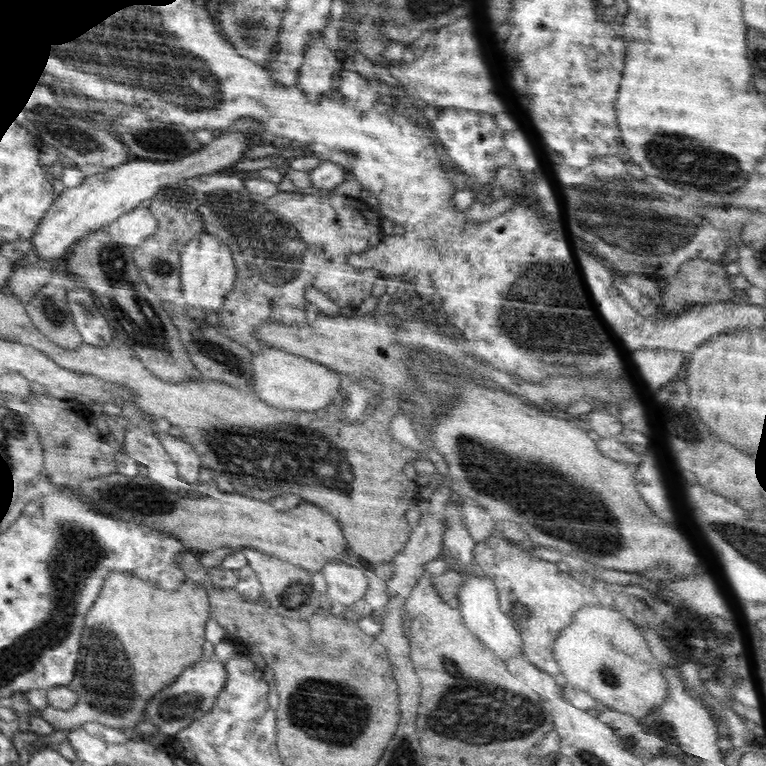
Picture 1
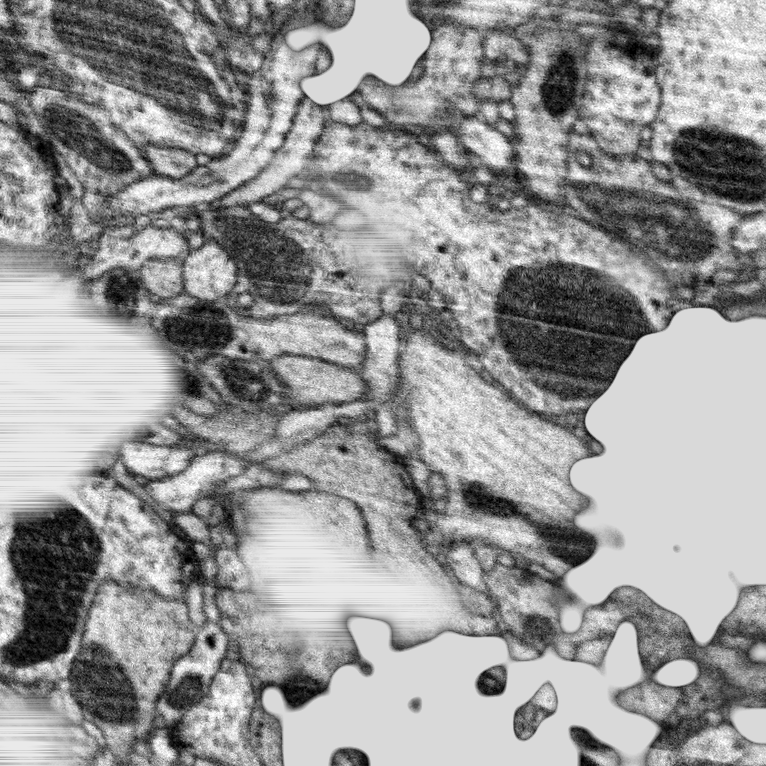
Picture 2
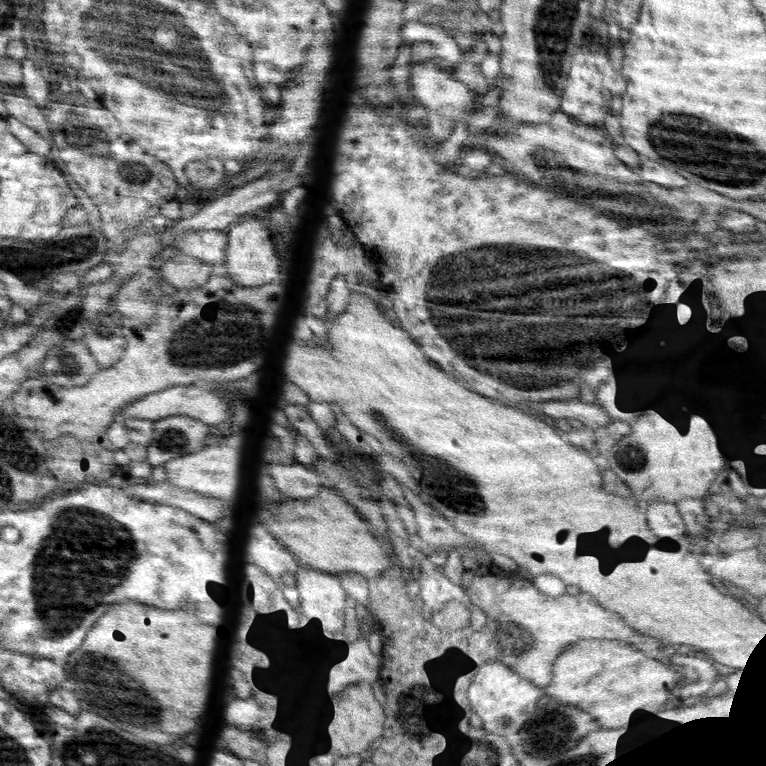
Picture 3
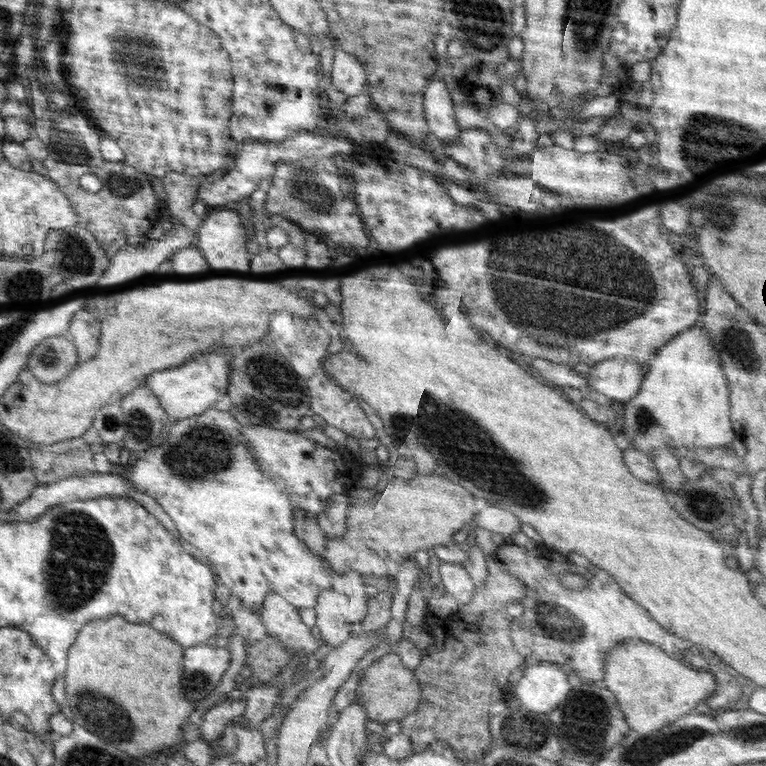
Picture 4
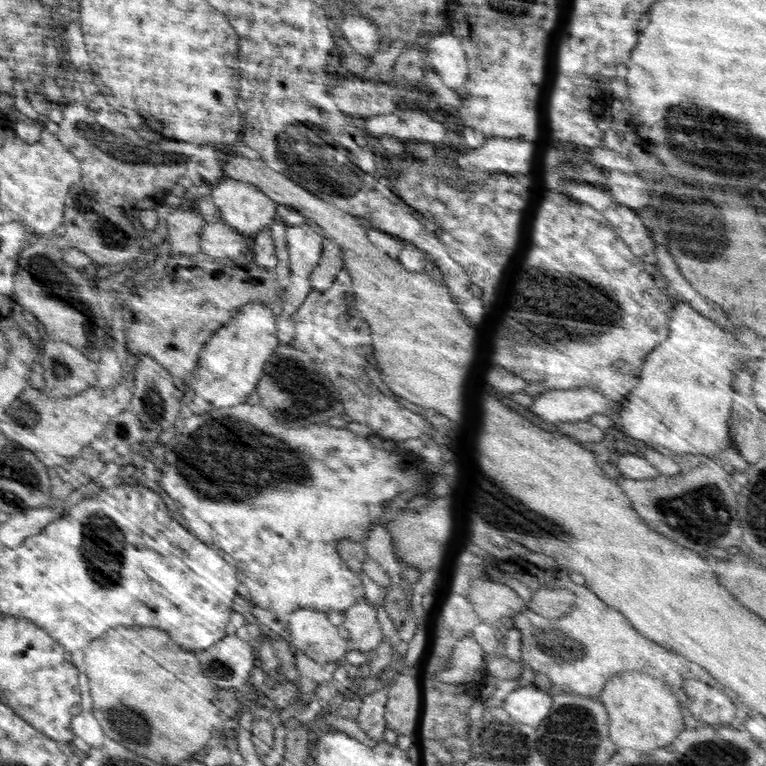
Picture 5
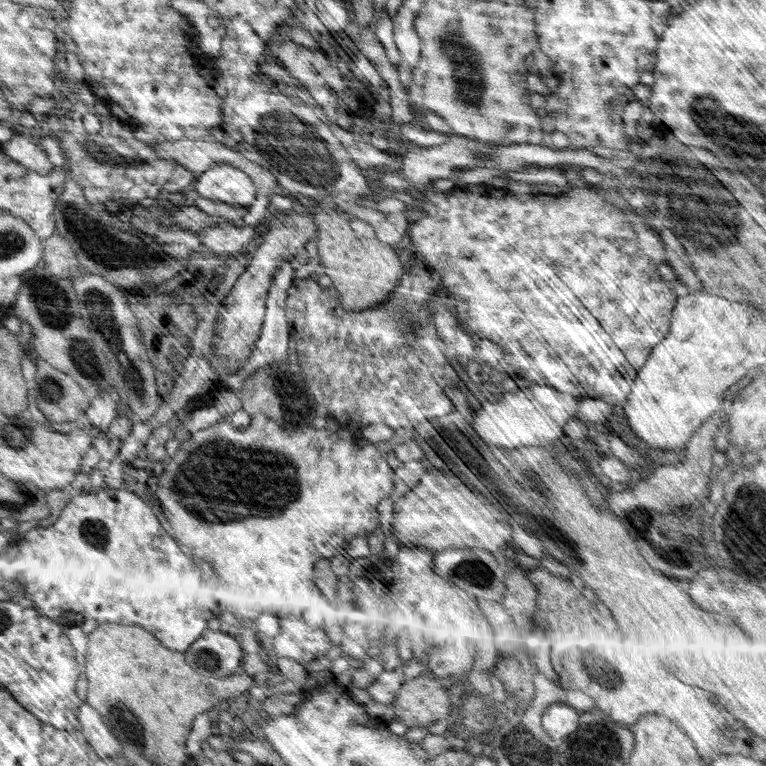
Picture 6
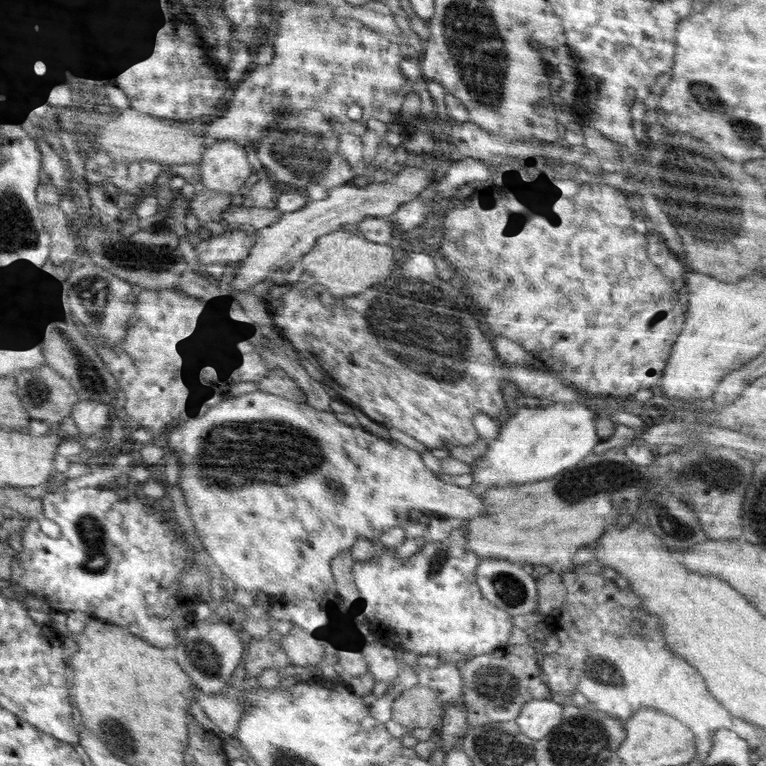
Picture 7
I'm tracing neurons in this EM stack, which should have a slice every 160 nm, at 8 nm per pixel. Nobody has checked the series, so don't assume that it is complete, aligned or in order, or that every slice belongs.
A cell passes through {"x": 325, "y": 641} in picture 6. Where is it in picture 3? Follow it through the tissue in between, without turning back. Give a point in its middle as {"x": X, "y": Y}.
{"x": 261, "y": 593}

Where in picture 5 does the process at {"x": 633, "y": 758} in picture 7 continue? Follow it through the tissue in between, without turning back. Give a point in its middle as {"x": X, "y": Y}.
{"x": 645, "y": 714}

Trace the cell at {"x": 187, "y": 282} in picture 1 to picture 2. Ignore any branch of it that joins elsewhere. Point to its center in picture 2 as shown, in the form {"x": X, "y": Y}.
{"x": 209, "y": 273}

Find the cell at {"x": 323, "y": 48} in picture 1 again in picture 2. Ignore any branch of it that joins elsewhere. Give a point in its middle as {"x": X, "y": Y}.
{"x": 307, "y": 127}

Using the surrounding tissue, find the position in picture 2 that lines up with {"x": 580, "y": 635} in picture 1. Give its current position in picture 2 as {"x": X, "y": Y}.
{"x": 577, "y": 644}

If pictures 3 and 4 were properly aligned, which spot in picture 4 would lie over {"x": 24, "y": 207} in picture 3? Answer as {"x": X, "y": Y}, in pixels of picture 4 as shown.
{"x": 12, "y": 223}

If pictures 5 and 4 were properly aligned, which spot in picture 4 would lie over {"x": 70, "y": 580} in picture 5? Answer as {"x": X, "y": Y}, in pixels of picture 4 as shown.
{"x": 54, "y": 579}

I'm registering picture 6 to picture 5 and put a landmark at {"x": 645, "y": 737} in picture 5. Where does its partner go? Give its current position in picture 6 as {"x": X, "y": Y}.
{"x": 662, "y": 763}

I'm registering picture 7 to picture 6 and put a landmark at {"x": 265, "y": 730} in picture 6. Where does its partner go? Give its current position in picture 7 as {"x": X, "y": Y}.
{"x": 264, "y": 737}

